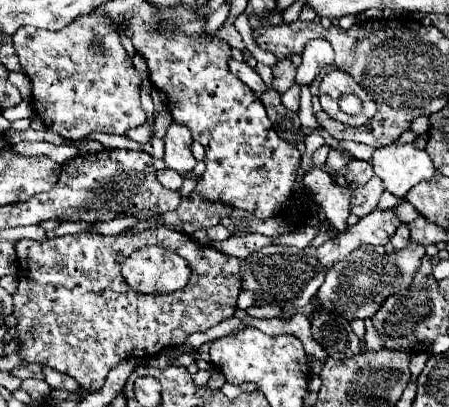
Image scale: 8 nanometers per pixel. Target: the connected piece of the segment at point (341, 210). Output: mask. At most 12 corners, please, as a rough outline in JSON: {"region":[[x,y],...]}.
{"region":[[327,144],[313,152],[303,184],[337,232],[347,230],[351,190],[323,170]]}

